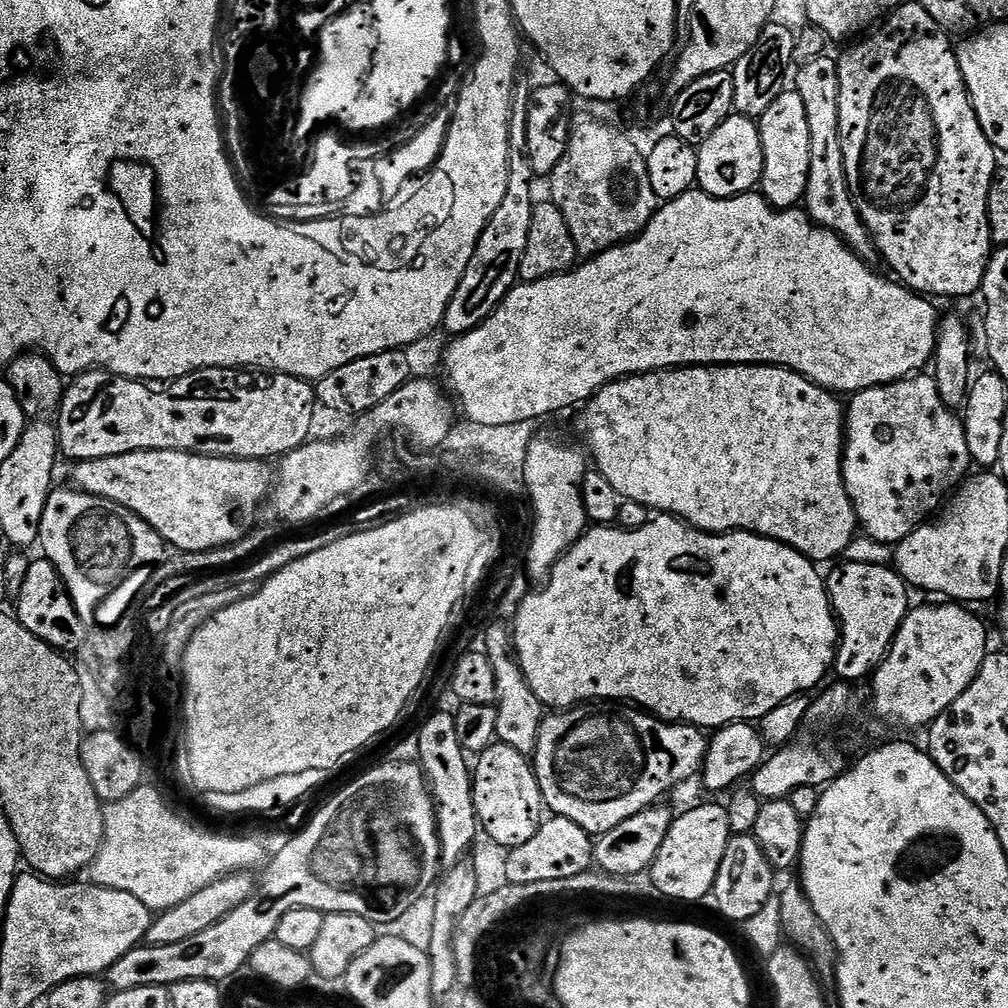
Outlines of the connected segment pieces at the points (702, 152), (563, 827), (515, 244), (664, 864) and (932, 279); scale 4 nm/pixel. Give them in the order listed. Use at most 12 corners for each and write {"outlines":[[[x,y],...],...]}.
{"outlines":[[[727,116],[698,146],[699,191],[751,193],[764,169],[760,125]],[[549,815],[511,849],[509,884],[569,878],[594,864],[594,840]],[[517,87],[508,127],[506,195],[446,306],[455,338],[515,288],[530,218],[529,89]],[[727,807],[673,819],[650,869],[672,900],[712,896],[733,836]],[[901,3],[838,56],[879,259],[977,295],[998,153],[949,33]]]}

